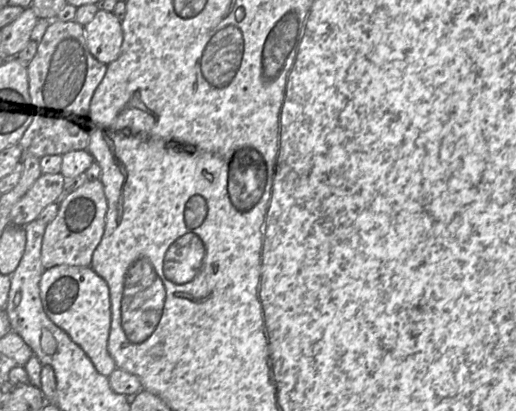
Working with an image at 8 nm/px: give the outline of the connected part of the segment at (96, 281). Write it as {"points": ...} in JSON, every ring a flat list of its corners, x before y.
{"points":[[59,265,43,272,39,288,50,320,83,349,100,374,109,377,116,364,108,351,111,305,106,282,91,267]]}

